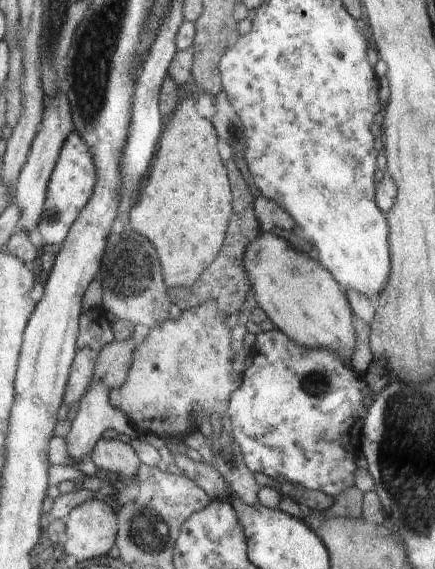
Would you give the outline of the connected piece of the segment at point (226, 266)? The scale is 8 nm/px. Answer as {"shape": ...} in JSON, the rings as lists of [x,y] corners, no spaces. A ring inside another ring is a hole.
{"shape":[[[227,160],[227,174],[232,190],[232,214],[225,234],[223,246],[221,246],[215,260],[204,270],[200,277],[192,284],[190,288],[178,288],[171,290],[172,302],[182,310],[191,310],[196,306],[201,306],[207,300],[215,300],[221,316],[227,317],[231,314],[237,314],[245,296],[251,288],[251,280],[243,268],[243,256],[246,256],[245,250],[250,242],[261,233],[260,224],[254,212],[254,199],[256,191],[251,183],[245,178],[234,160]]]}

